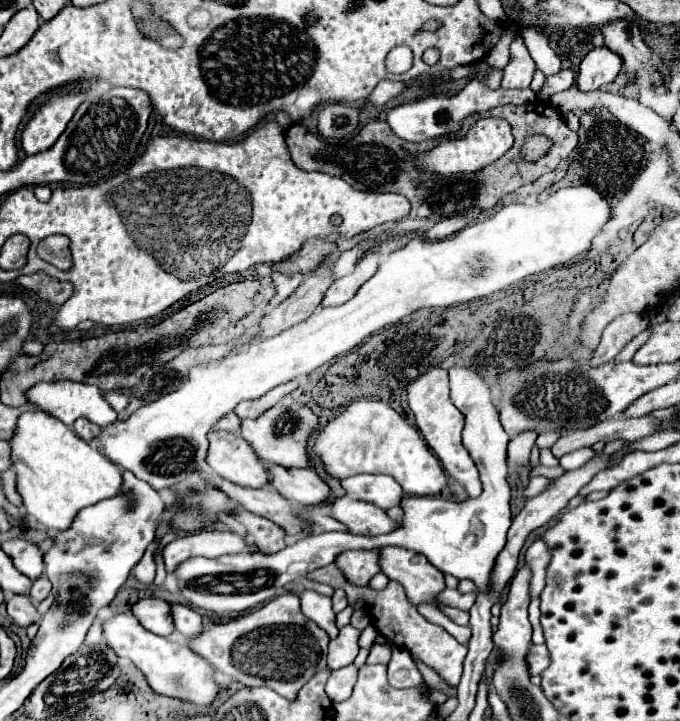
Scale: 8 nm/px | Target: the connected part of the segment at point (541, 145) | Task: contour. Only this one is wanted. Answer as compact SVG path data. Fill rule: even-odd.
M528 135L522 145L522 161L534 163L544 157L552 147L552 141L546 135Z

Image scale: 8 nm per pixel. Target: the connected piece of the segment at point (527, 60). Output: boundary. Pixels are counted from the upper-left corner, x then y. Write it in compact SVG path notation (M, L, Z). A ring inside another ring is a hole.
M516 35L510 43L510 53L512 53L512 67L504 69L502 75L502 87L504 89L526 89L534 77L536 63L530 57L524 39Z

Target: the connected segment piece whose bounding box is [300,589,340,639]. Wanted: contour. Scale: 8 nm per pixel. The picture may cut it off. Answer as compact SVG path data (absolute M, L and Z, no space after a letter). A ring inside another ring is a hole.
M302 591L300 593L300 601L302 601L302 611L308 619L312 619L316 625L320 625L330 639L338 637L338 627L334 621L334 611L332 611L332 601L330 597L324 597L316 591Z

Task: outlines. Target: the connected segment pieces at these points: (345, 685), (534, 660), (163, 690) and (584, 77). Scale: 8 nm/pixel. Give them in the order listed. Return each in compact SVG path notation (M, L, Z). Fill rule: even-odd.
M354 665L336 669L330 673L328 683L326 683L326 695L332 699L332 703L346 701L352 695L352 687L356 683L358 669Z
M532 645L526 655L526 663L528 663L530 675L540 675L540 671L544 671L544 667L548 667L550 663L548 649L544 645Z
M132 613L114 615L104 623L104 635L108 645L120 655L130 657L130 661L144 673L148 685L158 695L182 699L194 705L212 705L220 685L214 681L212 665L194 653L186 643L174 643L166 637L146 631Z
M608 47L592 49L584 61L580 63L578 71L578 89L580 91L594 91L602 85L608 85L614 81L614 77L620 73L622 57Z

